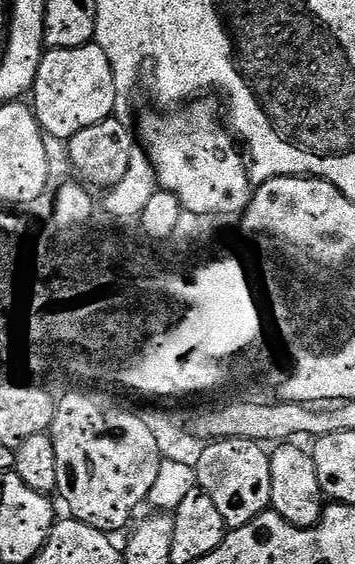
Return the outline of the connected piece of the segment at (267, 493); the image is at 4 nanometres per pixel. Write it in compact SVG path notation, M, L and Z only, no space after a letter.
M216 438L202 450L195 470L198 487L214 501L214 506L222 513L229 529L246 526L272 506L272 486L270 484L271 455L264 452L265 445L254 440Z

